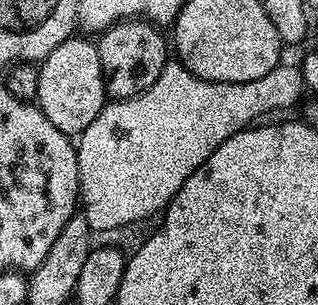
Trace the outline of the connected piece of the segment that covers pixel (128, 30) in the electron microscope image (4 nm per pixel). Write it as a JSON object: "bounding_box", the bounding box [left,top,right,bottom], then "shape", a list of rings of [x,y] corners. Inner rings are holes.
{"bounding_box":[96,16,168,99],"shape":[[[141,16],[125,18],[112,24],[97,35],[96,45],[100,52],[100,68],[104,72],[106,93],[111,99],[131,98],[144,88],[152,88],[156,76],[168,61],[168,42],[162,39],[157,25]],[[167,50],[167,54],[166,54]]]}

